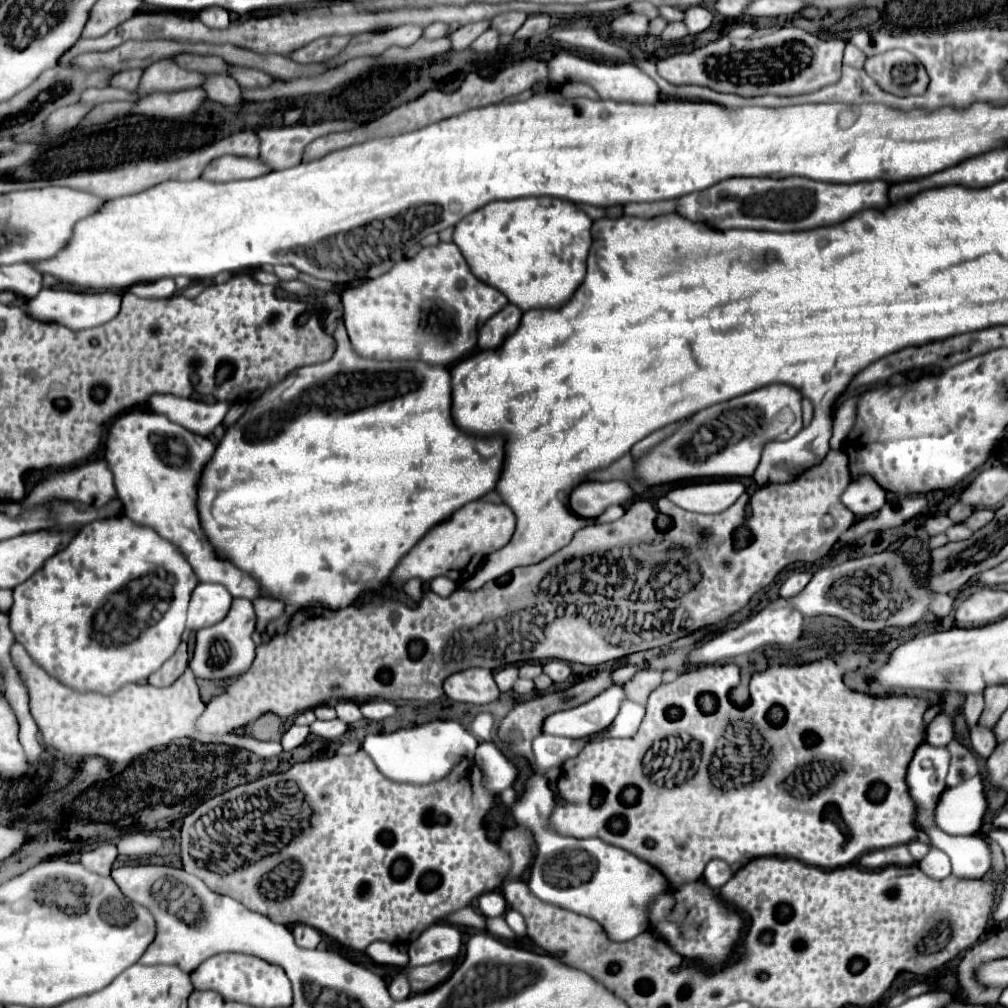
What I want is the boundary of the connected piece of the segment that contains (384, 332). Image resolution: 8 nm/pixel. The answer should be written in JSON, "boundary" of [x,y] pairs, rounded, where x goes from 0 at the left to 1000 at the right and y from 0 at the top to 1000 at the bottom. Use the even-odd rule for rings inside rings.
{"boundary":[[[437,240],[433,244],[419,246],[407,258],[397,258],[389,264],[387,270],[365,278],[353,286],[345,286],[339,292],[339,302],[341,323],[345,327],[351,347],[357,353],[375,357],[419,357],[435,363],[448,363],[472,347],[474,327],[484,315],[504,304],[504,296],[468,274],[460,254],[450,240]]]}

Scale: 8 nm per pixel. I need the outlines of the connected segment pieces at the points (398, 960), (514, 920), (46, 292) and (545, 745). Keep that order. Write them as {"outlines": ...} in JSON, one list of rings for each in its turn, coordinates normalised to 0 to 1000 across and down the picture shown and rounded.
{"outlines":[[[[369,935],[363,940],[363,946],[375,956],[375,958],[385,958],[385,960],[401,960],[405,954],[405,946],[397,944],[395,938],[387,935]]],[[[504,903],[504,905],[500,907],[500,911],[502,911],[504,919],[510,923],[510,927],[518,929],[518,927],[522,925],[522,917],[520,917],[520,911],[518,911],[514,905],[510,905],[510,903]]],[[[42,286],[34,296],[26,298],[26,310],[30,315],[38,319],[54,319],[62,321],[69,327],[85,327],[93,323],[101,323],[115,315],[119,310],[121,290],[69,290],[69,288],[56,288],[56,286]]],[[[536,728],[530,734],[528,744],[530,744],[530,752],[532,752],[534,762],[540,766],[540,764],[544,764],[548,760],[556,760],[563,752],[573,750],[573,746],[577,744],[577,734]]]]}

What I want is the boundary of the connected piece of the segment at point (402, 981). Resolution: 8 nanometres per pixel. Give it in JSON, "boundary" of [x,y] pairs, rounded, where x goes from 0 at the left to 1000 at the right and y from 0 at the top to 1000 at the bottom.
{"boundary":[[[397,964],[397,966],[395,966],[391,972],[387,972],[385,982],[387,982],[387,988],[389,988],[392,993],[405,990],[405,988],[408,987],[408,980],[405,970],[403,970],[403,964]]]}

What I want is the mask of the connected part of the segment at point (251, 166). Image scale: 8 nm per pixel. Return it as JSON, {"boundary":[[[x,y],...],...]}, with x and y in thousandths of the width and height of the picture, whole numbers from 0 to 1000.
{"boundary":[[[220,155],[212,159],[200,177],[212,181],[228,181],[228,179],[248,179],[260,173],[270,171],[270,167],[258,157],[236,157],[236,155]]]}

